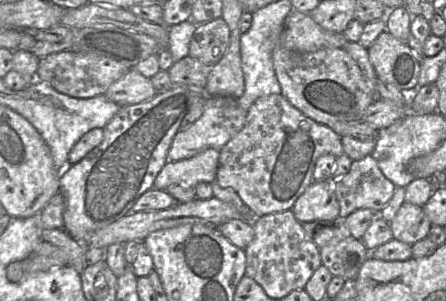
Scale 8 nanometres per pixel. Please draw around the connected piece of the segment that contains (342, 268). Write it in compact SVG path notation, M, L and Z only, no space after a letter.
M352 237L320 248L322 265L327 267L333 276L345 280L356 279L371 252L361 240Z

